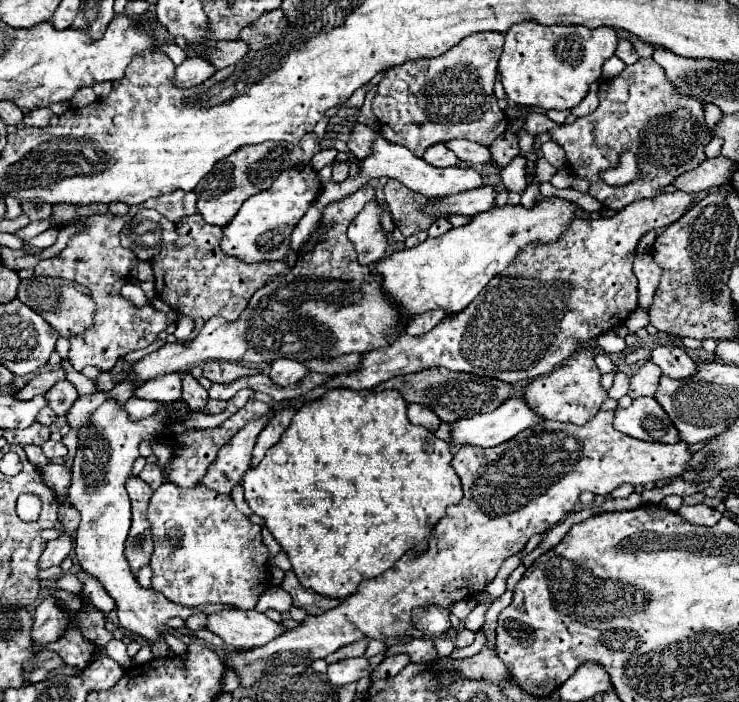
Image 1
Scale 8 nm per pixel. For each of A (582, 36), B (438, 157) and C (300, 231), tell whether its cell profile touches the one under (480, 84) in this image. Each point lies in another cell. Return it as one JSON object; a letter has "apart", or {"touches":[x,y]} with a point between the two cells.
{"A":{"touches":[500,55]},"B":{"touches":[431,146]},"C":{"touches":[399,145]}}

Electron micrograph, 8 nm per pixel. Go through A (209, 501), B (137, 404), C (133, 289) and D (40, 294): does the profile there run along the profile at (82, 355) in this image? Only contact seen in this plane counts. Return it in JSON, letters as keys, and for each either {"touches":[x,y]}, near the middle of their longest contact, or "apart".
{"A":"apart","B":"apart","C":{"touches":[128,299]},"D":{"touches":[88,294]}}

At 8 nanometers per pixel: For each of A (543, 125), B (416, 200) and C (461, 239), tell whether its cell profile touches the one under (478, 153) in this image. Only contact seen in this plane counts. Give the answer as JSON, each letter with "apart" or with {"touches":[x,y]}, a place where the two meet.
{"A":"apart","B":"apart","C":"apart"}

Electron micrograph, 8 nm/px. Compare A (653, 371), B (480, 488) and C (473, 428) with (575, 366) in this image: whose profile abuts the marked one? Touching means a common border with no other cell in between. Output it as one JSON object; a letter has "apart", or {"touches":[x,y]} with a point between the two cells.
{"A":"apart","B":{"touches":[571,422]},"C":{"touches":[524,400]}}

